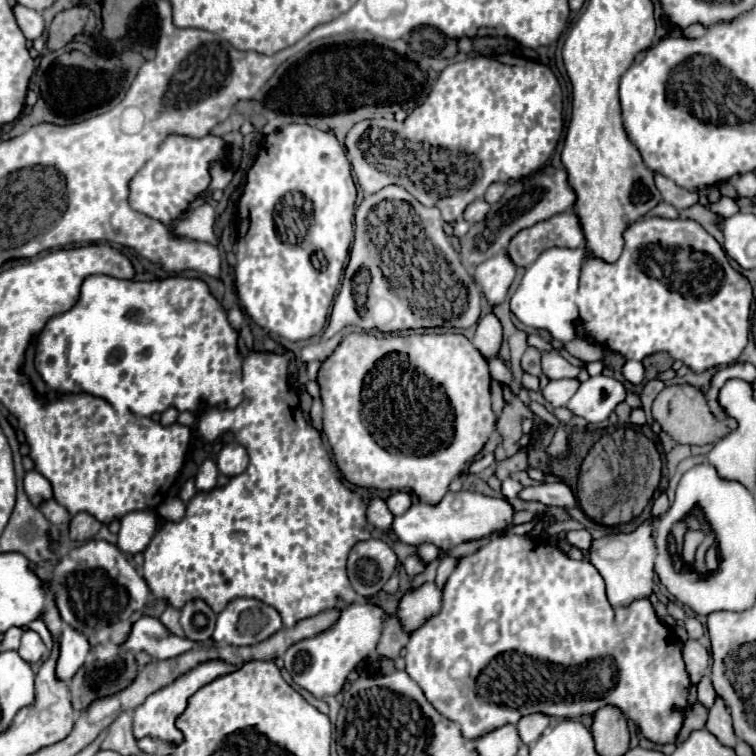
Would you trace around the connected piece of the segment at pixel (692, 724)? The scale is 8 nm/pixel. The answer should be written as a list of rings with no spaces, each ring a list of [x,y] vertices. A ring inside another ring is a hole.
[[[688,704],[686,706],[686,720],[682,722],[682,732],[678,732],[678,740],[676,744],[682,744],[682,740],[686,740],[686,736],[690,736],[690,732],[704,728],[706,726],[706,716],[708,716],[708,708],[704,704]]]

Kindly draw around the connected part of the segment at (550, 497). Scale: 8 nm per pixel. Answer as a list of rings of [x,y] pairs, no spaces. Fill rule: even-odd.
[[[554,482],[538,484],[538,486],[524,488],[518,496],[522,500],[536,500],[536,502],[542,502],[546,506],[558,506],[558,508],[566,508],[566,510],[576,506],[574,492],[566,484],[554,484]]]

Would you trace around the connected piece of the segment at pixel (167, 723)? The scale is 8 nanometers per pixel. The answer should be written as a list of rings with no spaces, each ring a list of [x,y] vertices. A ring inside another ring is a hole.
[[[220,660],[202,662],[202,664],[198,664],[194,670],[186,672],[184,676],[180,676],[178,680],[174,680],[170,686],[158,690],[158,692],[154,692],[154,694],[150,694],[150,696],[146,698],[146,702],[134,710],[134,726],[132,726],[134,736],[136,736],[138,740],[144,738],[144,736],[152,736],[152,738],[158,738],[158,740],[166,740],[166,738],[168,738],[168,730],[170,730],[170,742],[172,742],[172,744],[178,744],[178,742],[182,740],[182,734],[176,730],[174,720],[176,720],[178,714],[184,712],[186,700],[188,700],[200,686],[204,686],[204,684],[208,684],[210,680],[214,680],[216,676],[228,674],[228,672],[232,672],[232,670],[236,670],[236,666],[224,664],[224,662],[220,662]]]

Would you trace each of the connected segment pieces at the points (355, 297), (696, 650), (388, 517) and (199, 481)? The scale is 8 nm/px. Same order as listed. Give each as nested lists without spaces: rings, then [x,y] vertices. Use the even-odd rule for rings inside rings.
[[[386,186],[360,202],[360,206],[356,208],[354,232],[356,238],[350,248],[350,262],[344,270],[342,288],[336,296],[328,328],[324,332],[324,340],[332,338],[336,332],[348,326],[356,326],[364,332],[380,330],[384,334],[398,334],[402,330],[418,328],[470,328],[478,322],[482,302],[480,288],[478,284],[474,284],[474,278],[468,268],[462,266],[460,256],[444,234],[438,208],[422,206],[412,194],[408,194],[400,186]],[[412,276],[416,276],[416,300],[414,286],[410,282]]]
[[[686,640],[682,644],[682,658],[686,664],[686,670],[692,678],[692,684],[698,684],[698,680],[702,678],[708,662],[710,662],[710,654],[708,650],[700,644],[700,640]]]
[[[372,498],[370,504],[368,504],[368,522],[382,530],[382,532],[392,532],[392,522],[394,522],[394,516],[390,514],[386,502],[382,498]]]
[[[204,460],[196,474],[196,488],[212,490],[216,486],[216,478],[218,478],[218,466],[212,460]]]

